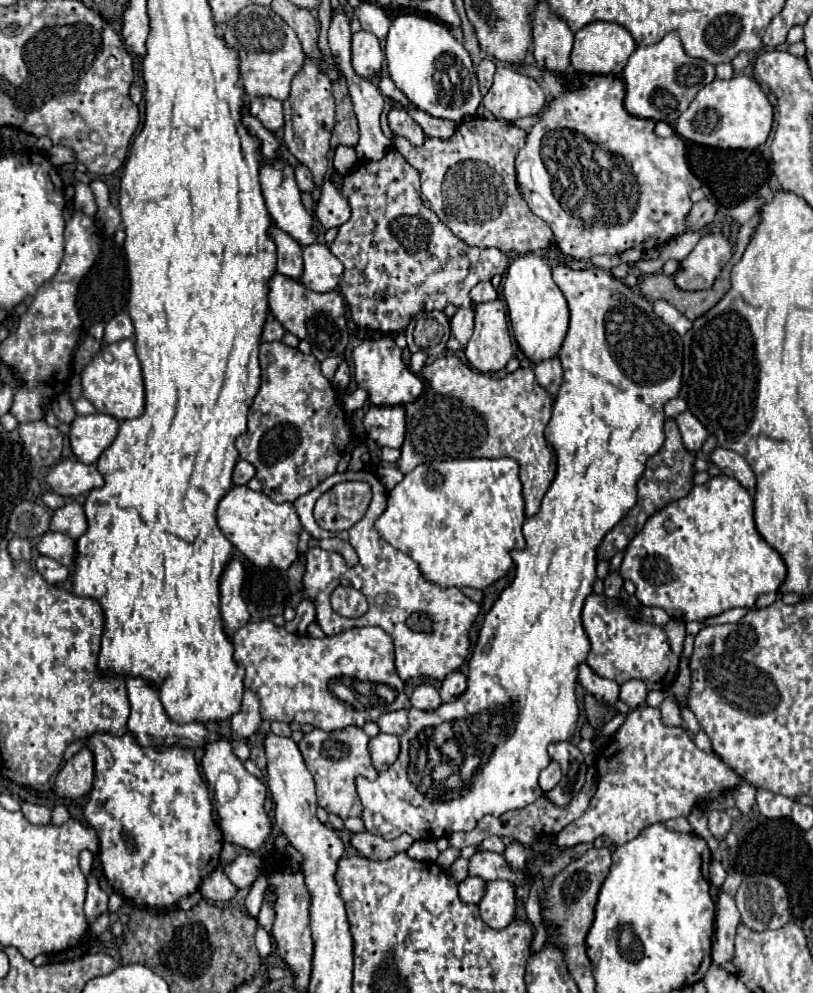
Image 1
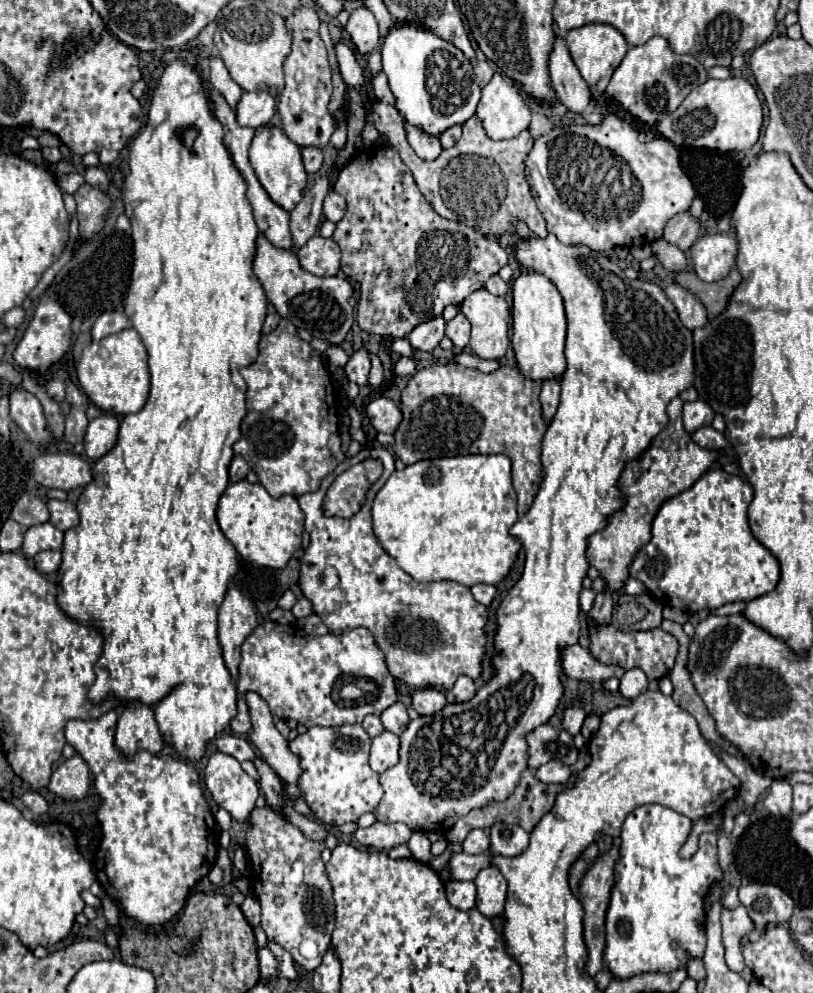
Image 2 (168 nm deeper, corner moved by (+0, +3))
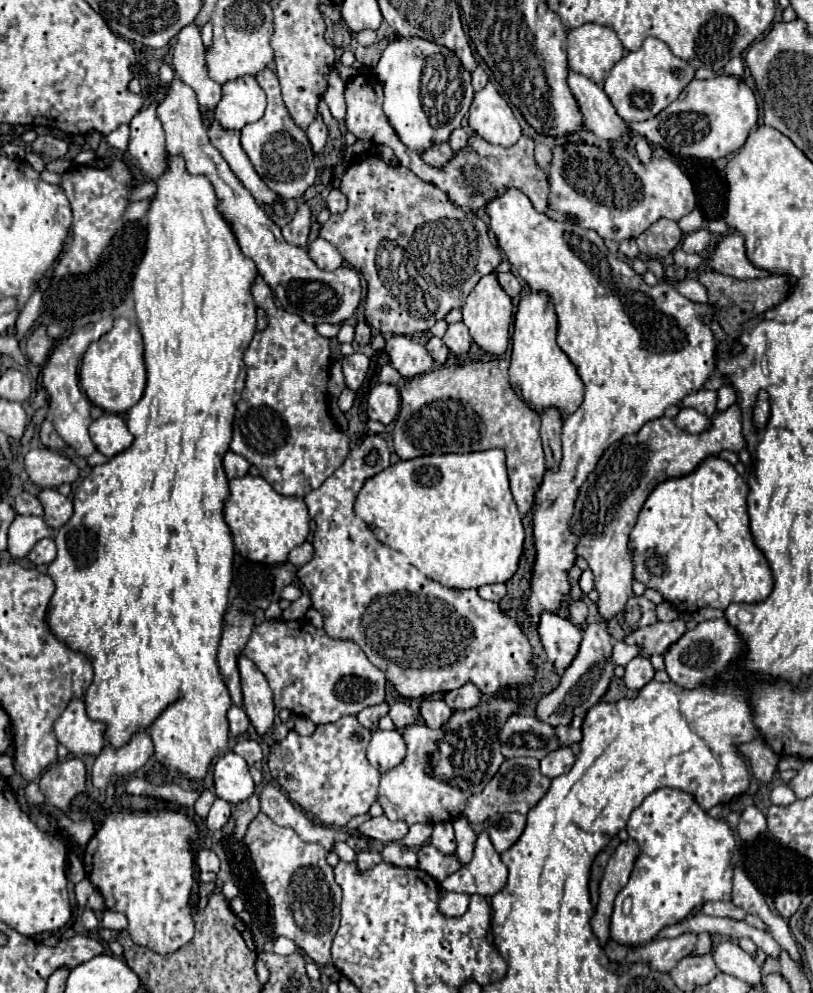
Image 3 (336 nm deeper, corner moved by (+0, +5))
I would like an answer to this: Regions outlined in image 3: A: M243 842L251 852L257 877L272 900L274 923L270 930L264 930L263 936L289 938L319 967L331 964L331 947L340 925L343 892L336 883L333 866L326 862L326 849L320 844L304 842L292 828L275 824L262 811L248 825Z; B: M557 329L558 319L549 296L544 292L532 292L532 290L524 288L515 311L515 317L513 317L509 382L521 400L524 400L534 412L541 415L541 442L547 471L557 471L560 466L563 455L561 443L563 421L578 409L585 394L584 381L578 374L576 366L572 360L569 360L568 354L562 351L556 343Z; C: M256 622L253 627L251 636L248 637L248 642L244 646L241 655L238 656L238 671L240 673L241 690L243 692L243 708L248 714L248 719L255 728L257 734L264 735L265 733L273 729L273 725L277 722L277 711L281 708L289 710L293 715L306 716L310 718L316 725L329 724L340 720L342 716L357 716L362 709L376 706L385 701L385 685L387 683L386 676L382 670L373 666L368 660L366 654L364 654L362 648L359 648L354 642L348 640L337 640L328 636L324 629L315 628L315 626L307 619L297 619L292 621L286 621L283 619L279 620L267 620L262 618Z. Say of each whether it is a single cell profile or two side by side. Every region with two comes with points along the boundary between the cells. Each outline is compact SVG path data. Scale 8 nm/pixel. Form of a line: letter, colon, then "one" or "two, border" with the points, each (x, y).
A: one
B: two, border (542, 415), (547, 408), (552, 407), (563, 420)
C: two, border (241, 655), (245, 655), (267, 680), (276, 711)

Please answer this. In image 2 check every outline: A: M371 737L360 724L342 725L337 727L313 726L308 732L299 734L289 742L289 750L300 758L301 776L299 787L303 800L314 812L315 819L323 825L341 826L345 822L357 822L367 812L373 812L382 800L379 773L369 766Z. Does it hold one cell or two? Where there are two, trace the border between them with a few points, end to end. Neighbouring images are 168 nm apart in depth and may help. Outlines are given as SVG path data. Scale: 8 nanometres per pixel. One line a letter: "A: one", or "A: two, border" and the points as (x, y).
A: one

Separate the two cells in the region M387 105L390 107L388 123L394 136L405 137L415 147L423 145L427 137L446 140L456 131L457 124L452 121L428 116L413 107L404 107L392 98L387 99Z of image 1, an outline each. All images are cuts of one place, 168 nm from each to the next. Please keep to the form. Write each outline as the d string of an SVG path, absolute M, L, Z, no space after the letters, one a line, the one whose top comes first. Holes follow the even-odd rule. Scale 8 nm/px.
M392 98L387 99L387 105L390 108L402 109L406 111L420 127L422 127L427 137L433 137L436 139L448 139L454 135L457 124L453 124L449 120L441 120L438 117L431 117L428 114L421 112L419 109L413 107L404 107L402 103L393 100Z
M390 108L387 113L388 123L394 136L402 136L410 141L410 144L418 147L427 139L422 127L402 109Z

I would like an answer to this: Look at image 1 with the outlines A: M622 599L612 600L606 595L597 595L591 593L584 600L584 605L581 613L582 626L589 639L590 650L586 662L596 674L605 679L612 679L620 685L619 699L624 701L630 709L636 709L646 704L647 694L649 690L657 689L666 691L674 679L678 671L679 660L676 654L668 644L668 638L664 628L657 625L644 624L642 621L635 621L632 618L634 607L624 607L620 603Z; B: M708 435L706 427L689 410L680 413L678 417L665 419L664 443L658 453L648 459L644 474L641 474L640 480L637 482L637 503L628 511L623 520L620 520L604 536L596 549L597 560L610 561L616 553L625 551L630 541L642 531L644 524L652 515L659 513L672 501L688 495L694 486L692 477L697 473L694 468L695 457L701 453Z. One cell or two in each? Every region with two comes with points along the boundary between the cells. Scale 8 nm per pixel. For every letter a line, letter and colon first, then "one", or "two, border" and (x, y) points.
A: two, border (620, 686), (629, 678), (639, 678), (648, 690)
B: two, border (675, 418), (683, 444), (696, 455)

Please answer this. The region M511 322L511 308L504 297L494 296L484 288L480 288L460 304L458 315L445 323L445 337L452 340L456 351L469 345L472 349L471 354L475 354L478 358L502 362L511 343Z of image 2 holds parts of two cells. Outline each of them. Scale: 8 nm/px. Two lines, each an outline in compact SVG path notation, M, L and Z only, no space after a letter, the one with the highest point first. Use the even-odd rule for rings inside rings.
M480 288L480 290L472 292L460 304L459 311L462 311L462 314L470 321L471 337L469 346L472 349L471 354L475 354L482 360L502 362L511 343L510 324L512 322L511 308L504 297L494 296L484 288Z
M458 311L458 315L452 318L450 322L445 323L445 337L450 338L454 350L458 351L470 343L471 325L468 318Z

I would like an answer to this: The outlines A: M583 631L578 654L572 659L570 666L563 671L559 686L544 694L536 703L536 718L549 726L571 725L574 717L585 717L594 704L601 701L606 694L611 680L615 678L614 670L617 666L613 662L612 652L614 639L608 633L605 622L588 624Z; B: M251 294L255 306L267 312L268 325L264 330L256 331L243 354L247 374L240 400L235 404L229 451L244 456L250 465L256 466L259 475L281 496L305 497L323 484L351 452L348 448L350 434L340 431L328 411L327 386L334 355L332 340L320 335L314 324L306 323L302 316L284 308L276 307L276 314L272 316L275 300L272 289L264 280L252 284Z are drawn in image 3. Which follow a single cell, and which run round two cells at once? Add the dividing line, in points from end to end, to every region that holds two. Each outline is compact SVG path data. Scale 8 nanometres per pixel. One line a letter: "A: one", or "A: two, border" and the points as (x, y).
A: one
B: one

